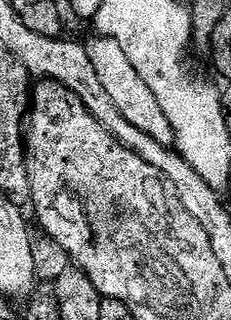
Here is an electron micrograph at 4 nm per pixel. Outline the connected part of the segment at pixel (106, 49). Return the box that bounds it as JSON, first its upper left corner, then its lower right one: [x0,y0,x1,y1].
[85,35,175,146]

